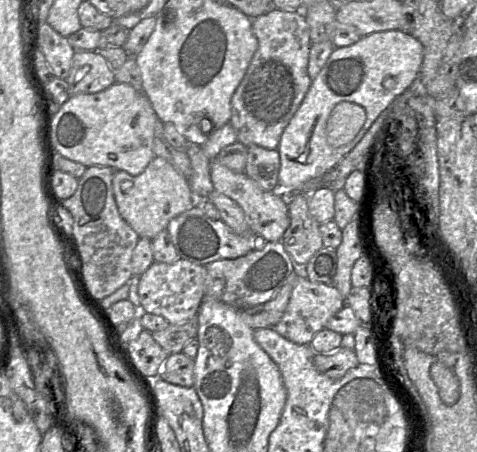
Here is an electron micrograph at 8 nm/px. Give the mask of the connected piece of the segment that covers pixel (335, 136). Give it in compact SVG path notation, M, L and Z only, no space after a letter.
M340 102L332 110L326 125L327 142L333 147L349 144L366 120L366 110L356 103Z

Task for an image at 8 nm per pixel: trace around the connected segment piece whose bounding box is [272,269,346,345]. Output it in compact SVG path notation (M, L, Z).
M299 269L297 281L280 321L273 326L284 338L296 344L309 344L314 335L325 328L327 321L346 305L346 299L333 285L310 281Z

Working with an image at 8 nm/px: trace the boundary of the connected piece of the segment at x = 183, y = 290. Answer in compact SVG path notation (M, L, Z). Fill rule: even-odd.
M179 259L174 263L154 261L140 275L138 296L146 313L160 315L169 324L185 323L196 316L205 296L206 266Z

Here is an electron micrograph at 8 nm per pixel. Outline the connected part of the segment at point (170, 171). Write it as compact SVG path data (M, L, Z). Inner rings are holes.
M154 157L137 176L116 170L112 188L120 215L140 238L153 239L167 228L172 218L191 209L198 201L188 179L161 157Z

